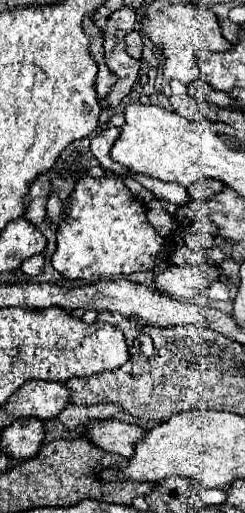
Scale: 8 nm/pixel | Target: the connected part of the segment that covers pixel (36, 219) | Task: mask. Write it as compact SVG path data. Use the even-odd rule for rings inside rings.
M37 197L37 199L33 199L33 203L29 205L29 209L27 209L27 213L25 213L25 219L39 227L41 221L45 219L45 215L47 215L47 211L45 211L45 203L47 203L45 197Z

